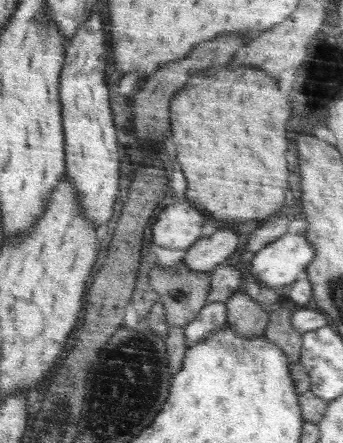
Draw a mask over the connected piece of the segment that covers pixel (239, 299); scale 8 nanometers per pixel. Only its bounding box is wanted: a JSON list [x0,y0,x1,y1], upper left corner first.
[225,290,268,337]

